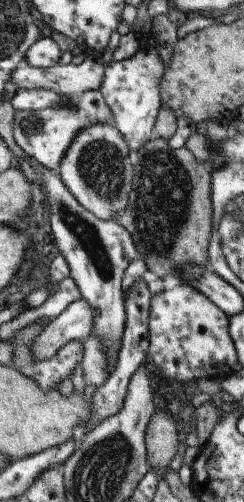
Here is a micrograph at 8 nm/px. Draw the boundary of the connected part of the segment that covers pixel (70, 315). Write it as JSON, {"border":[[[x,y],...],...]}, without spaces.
{"border":[[[83,298],[72,302],[58,317],[53,318],[46,330],[36,338],[32,349],[34,357],[44,359],[53,356],[64,344],[78,340],[82,344],[94,329],[94,308]]]}

